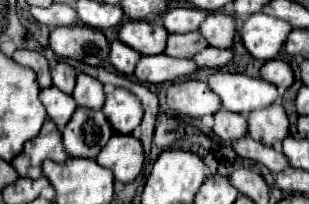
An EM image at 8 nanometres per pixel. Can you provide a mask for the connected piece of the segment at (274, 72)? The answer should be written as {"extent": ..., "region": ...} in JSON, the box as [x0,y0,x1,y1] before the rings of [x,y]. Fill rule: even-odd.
{"extent":[261,59,293,87],"region":[[[271,59],[261,67],[261,79],[277,85],[277,87],[289,87],[293,83],[293,71],[291,65],[283,59]]]}

